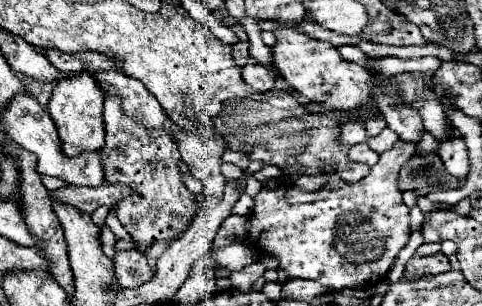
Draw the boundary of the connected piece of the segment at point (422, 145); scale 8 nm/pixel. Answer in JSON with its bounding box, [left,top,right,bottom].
[416,130,438,154]

